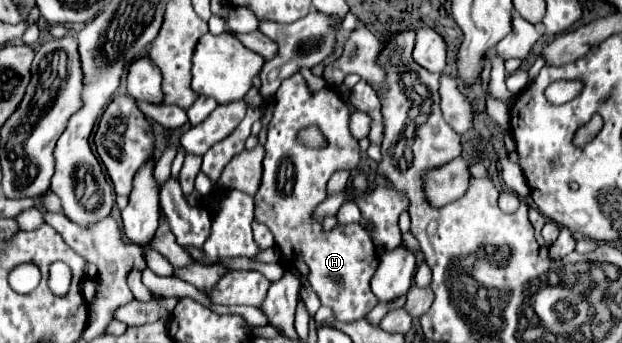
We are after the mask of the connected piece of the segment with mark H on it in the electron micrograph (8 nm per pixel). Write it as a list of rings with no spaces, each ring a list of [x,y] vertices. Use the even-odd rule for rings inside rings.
[[[295,73],[277,91],[277,103],[273,121],[269,125],[265,143],[265,173],[255,193],[255,221],[267,225],[275,237],[275,247],[279,251],[279,265],[291,267],[295,259],[303,259],[309,267],[307,281],[317,293],[321,305],[333,309],[337,321],[357,321],[365,317],[377,299],[371,293],[369,281],[379,265],[377,253],[373,253],[373,243],[367,229],[361,223],[337,225],[325,231],[313,217],[319,203],[327,197],[327,181],[337,169],[353,169],[359,163],[358,140],[349,129],[351,111],[341,95],[323,87],[311,93],[305,79]],[[315,123],[327,139],[323,149],[307,149],[295,141],[297,131]]]

